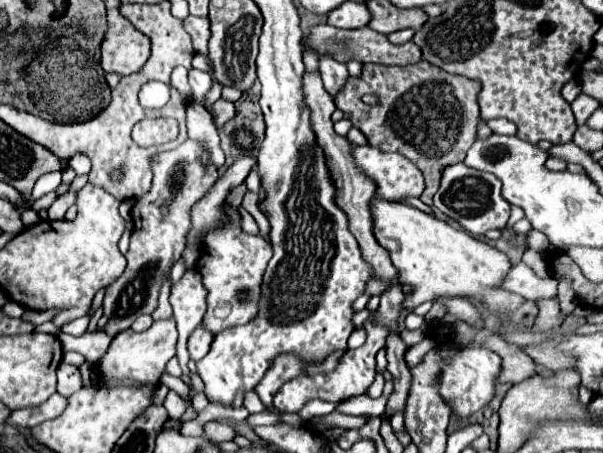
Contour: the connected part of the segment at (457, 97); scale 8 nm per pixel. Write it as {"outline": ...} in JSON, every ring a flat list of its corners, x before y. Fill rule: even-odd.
{"outline":[[421,60,421,62,413,64,413,66,381,66,381,64,365,64,363,70,361,70,361,76,357,76,357,78,349,76,347,82,345,82,345,86,341,88,341,92,337,92,337,96,335,96,335,106,341,108,341,110,347,110,347,112,351,114,353,126,359,128,359,130,367,136,367,142,369,142,371,146,381,148,383,152,401,152,403,156,409,156,409,160,413,160,413,162,417,164,417,168,421,168,421,172,423,172,423,176,425,176,425,192,421,194,421,200,423,200,425,204,431,206,431,204,433,204,433,196,435,196,435,192,437,192,437,188,439,188,439,180,441,180,443,170,445,170,447,166,451,166,451,164,463,162,463,158,465,158,465,154,467,154,467,148,473,146,473,142,477,140,477,124,481,122,479,102,477,102,477,94,479,94,479,92,481,92,481,82,479,82,479,80,469,80,469,78,465,78,465,76,457,76,457,74,443,72,441,68,429,64,427,60],[367,92,369,92,369,94,377,94,377,96,381,98,381,104,375,106,375,108,363,104,363,102,361,102,361,96,367,94]]}

